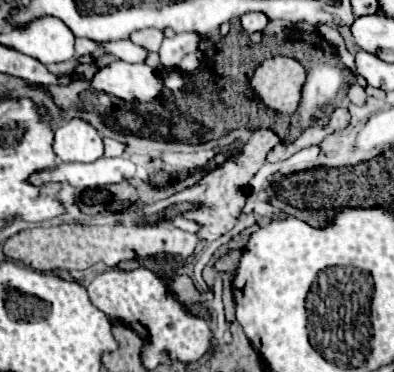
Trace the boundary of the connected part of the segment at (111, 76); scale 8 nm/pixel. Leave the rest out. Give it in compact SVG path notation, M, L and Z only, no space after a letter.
M114 60L92 76L90 88L106 92L108 96L120 98L124 102L166 102L162 78L146 64L128 64L122 60Z

